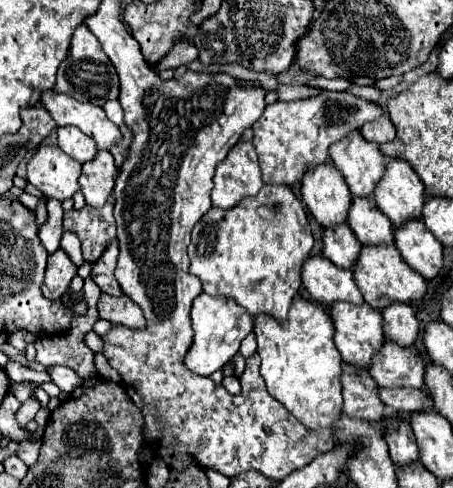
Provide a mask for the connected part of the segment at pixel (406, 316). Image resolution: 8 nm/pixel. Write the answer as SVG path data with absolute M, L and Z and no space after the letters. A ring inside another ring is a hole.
M393 303L383 309L383 331L385 337L399 345L413 345L419 333L419 321L415 317L413 305Z

